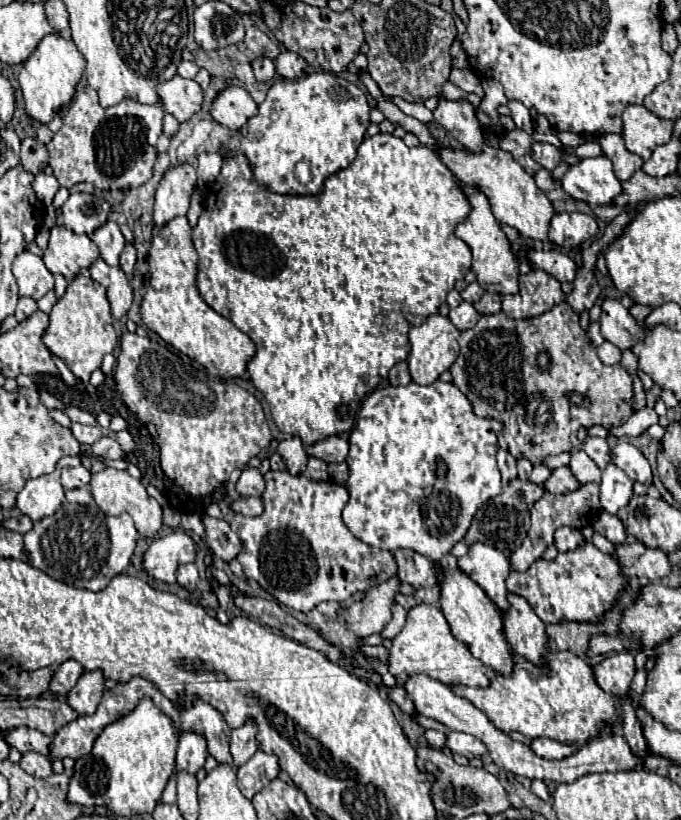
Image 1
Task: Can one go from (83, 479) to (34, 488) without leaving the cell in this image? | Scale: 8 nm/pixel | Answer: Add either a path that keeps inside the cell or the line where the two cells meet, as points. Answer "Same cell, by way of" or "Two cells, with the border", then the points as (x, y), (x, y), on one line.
Two cells, with the border (64, 490), (63, 484), (60, 480), (61, 471), (63, 470), (63, 467), (77, 467), (82, 464)

